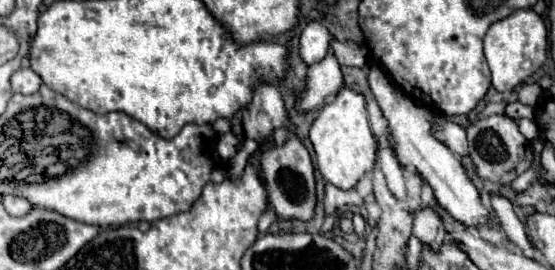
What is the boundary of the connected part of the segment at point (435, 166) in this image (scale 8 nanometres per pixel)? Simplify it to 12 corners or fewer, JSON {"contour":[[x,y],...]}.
{"contour":[[386,70],[368,82],[390,122],[394,152],[464,226],[490,224],[460,158],[430,132]]}

